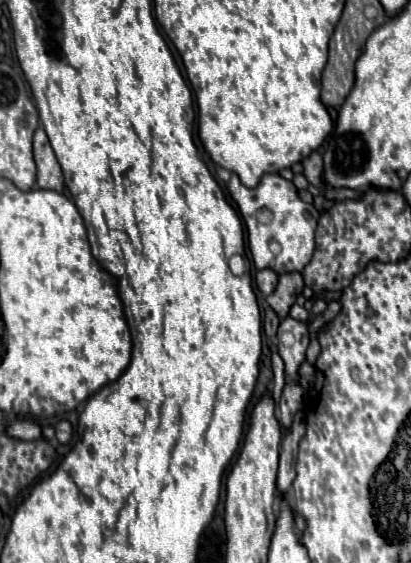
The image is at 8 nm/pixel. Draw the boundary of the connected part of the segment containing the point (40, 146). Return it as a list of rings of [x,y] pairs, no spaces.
[[[39,127],[33,135],[33,155],[37,165],[37,187],[63,191],[63,173],[43,127]]]

